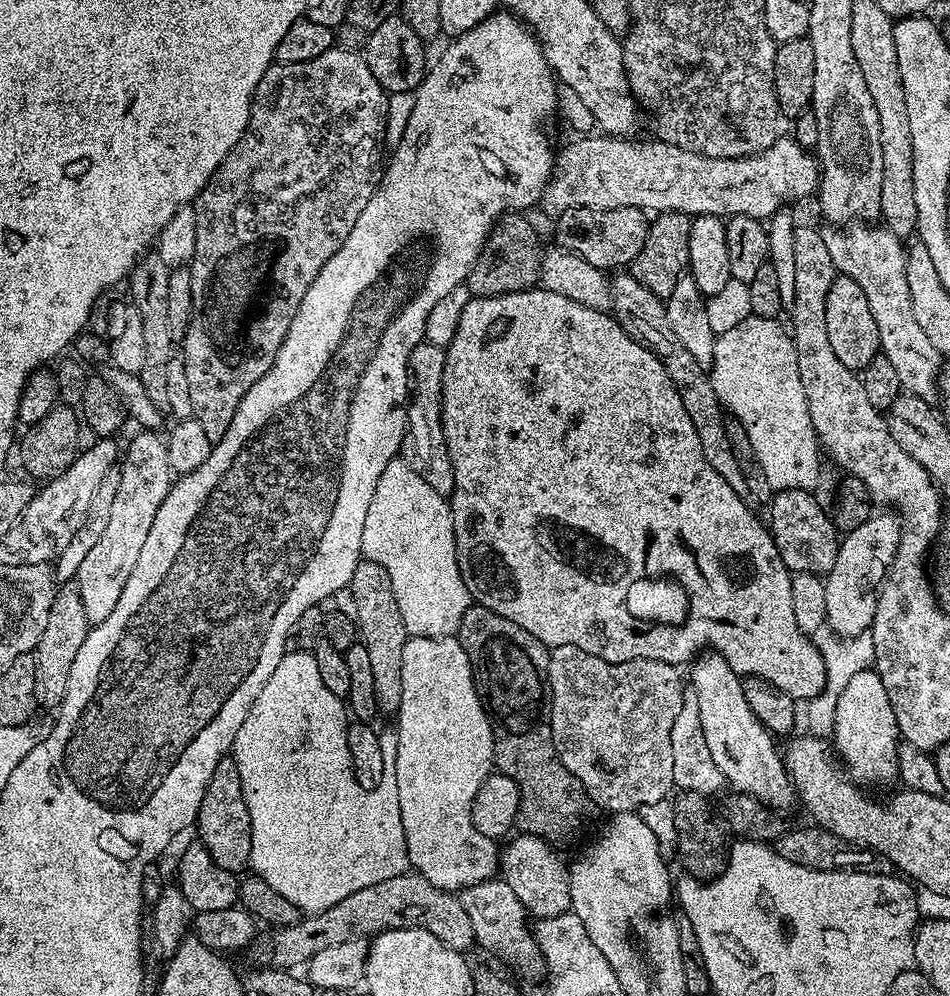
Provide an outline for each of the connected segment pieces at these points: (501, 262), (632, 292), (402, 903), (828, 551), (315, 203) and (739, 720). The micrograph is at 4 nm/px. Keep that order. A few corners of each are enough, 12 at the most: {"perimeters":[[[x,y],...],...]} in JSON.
{"perimeters":[[[518,212],[497,220],[466,281],[473,297],[537,287],[542,247]],[[613,275],[611,315],[662,362],[706,462],[747,493],[709,373],[678,342],[665,301]],[[409,870],[269,931],[257,965],[296,970],[341,942],[426,930],[476,939],[459,895]],[[806,490],[770,501],[789,572],[827,576],[841,537]],[[277,64],[194,201],[191,419],[217,444],[382,172],[389,93]],[[709,651],[691,665],[702,735],[738,792],[784,810],[796,788],[744,680]]]}

